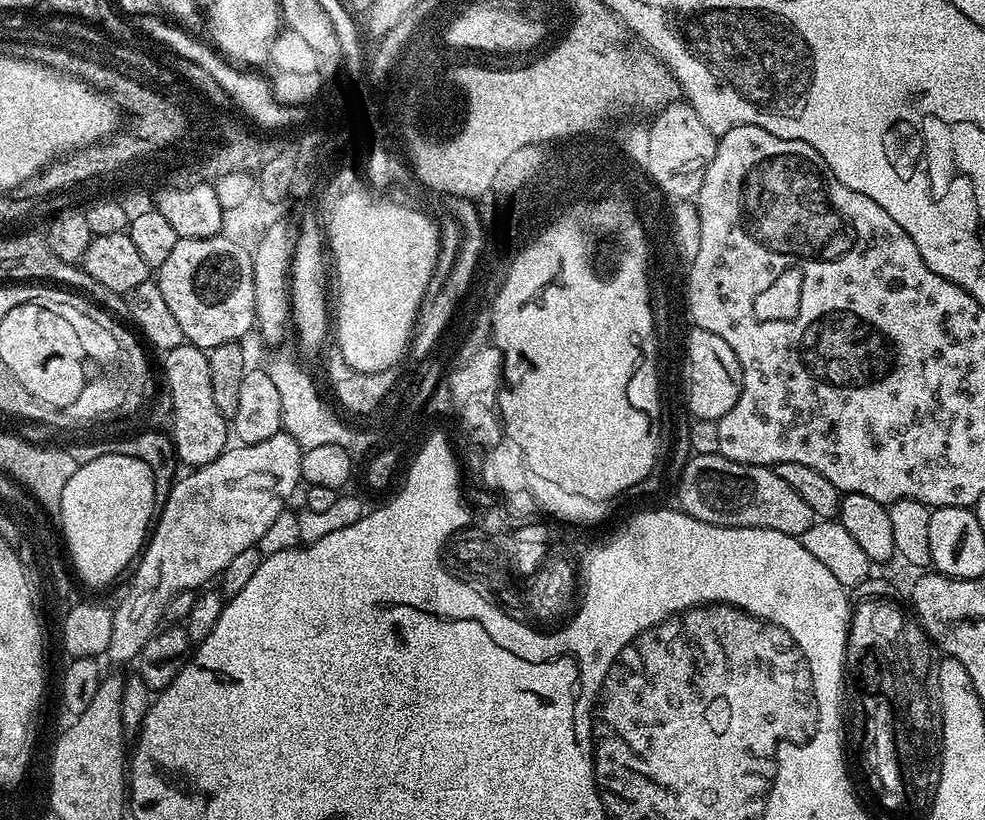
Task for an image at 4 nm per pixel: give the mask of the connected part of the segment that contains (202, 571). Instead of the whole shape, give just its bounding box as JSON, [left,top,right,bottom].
[107,430,303,664]

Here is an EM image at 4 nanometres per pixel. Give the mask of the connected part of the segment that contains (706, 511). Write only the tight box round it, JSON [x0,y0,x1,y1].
[676,454,814,538]

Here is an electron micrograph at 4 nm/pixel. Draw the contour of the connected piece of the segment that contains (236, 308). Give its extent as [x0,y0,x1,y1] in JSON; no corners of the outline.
[158,234,256,350]

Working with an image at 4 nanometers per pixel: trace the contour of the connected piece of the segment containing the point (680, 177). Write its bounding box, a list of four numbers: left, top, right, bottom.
[647,102,718,202]

